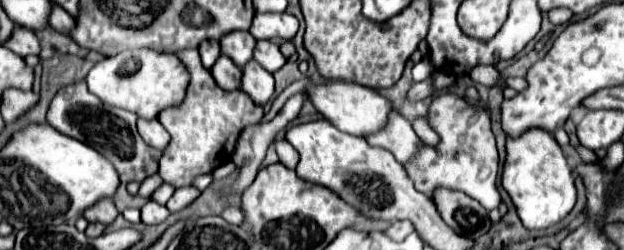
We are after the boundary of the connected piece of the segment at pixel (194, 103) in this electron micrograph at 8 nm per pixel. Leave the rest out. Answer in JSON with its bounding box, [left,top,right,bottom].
[159,49,263,189]

